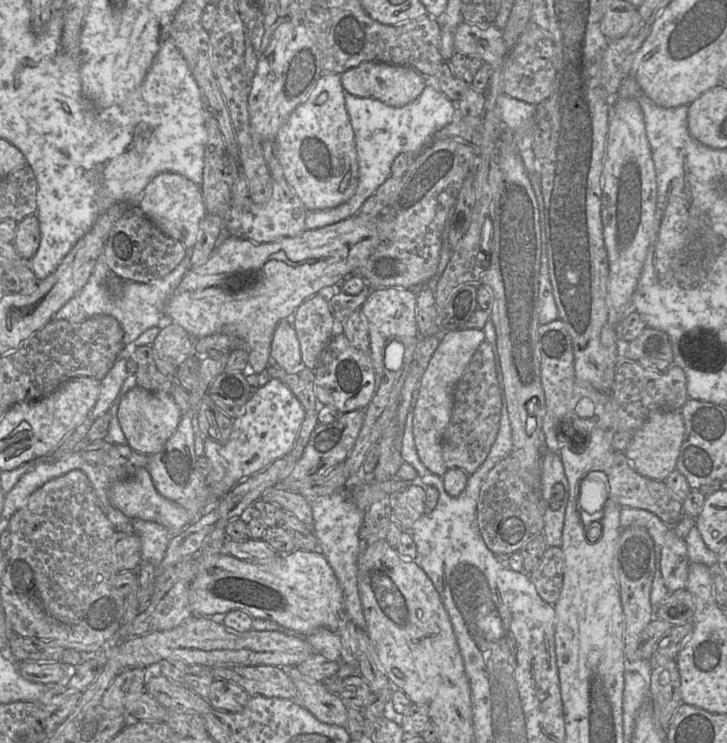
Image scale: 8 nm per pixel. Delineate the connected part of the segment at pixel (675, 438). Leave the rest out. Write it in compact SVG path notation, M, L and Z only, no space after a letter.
M655 411L635 433L624 454L640 475L665 481L668 475L676 469L684 433L685 427L680 411Z

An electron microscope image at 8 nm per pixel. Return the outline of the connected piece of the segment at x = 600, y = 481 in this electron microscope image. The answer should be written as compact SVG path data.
M589 472L580 482L578 505L582 519L584 521L591 519L593 513L603 509L607 499L609 499L609 490L605 473Z

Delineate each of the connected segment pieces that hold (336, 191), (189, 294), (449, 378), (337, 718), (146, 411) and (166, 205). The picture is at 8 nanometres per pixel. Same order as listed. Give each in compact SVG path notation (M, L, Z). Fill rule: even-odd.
M322 73L307 99L281 126L274 142L284 178L307 211L334 208L354 195L358 183L358 158L339 74ZM323 93L327 93L327 100L317 105L316 99Z
M354 215L323 228L304 230L296 237L284 237L275 242L255 243L230 236L218 244L207 262L191 267L182 278L166 307L166 317L194 339L213 334L235 338L232 349L244 349L249 354L249 371L260 374L271 360L271 342L279 321L285 319L312 294L329 295L347 277L364 265L379 243L376 218Z
M480 329L447 331L421 378L419 396L413 413L414 442L423 465L440 477L448 470L442 456L442 438L452 415L453 391L483 341L485 333Z
M296 666L281 668L286 668L294 683L300 705L323 723L345 727L347 707L339 695L330 693L320 682L302 675Z
M135 386L121 398L117 418L127 445L136 452L152 456L176 431L181 414L170 393L152 392Z
M174 172L156 175L144 188L138 207L166 236L179 241L187 250L196 244L202 219L207 214L201 186Z

